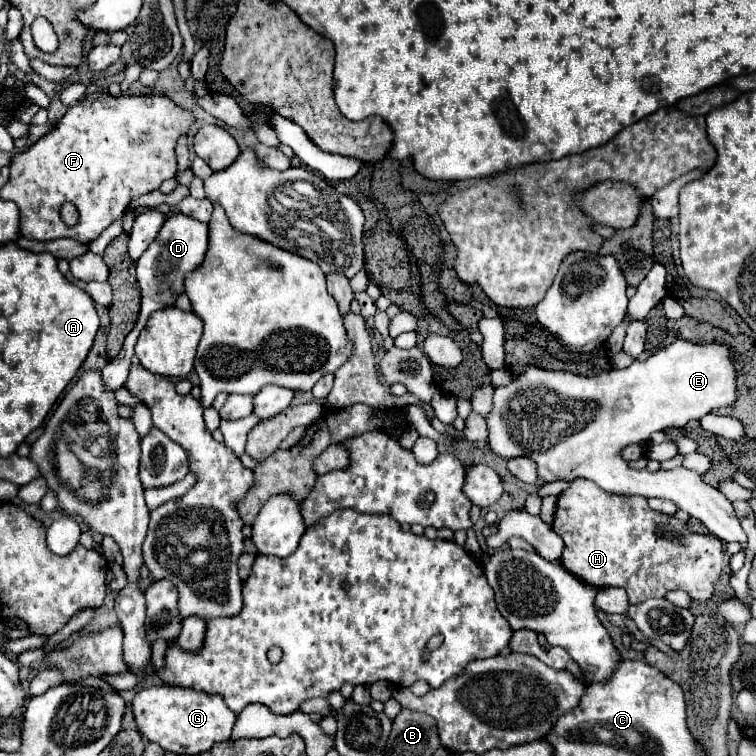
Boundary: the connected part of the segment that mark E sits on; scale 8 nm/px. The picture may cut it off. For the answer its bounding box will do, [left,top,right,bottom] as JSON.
[486,340,746,550]

